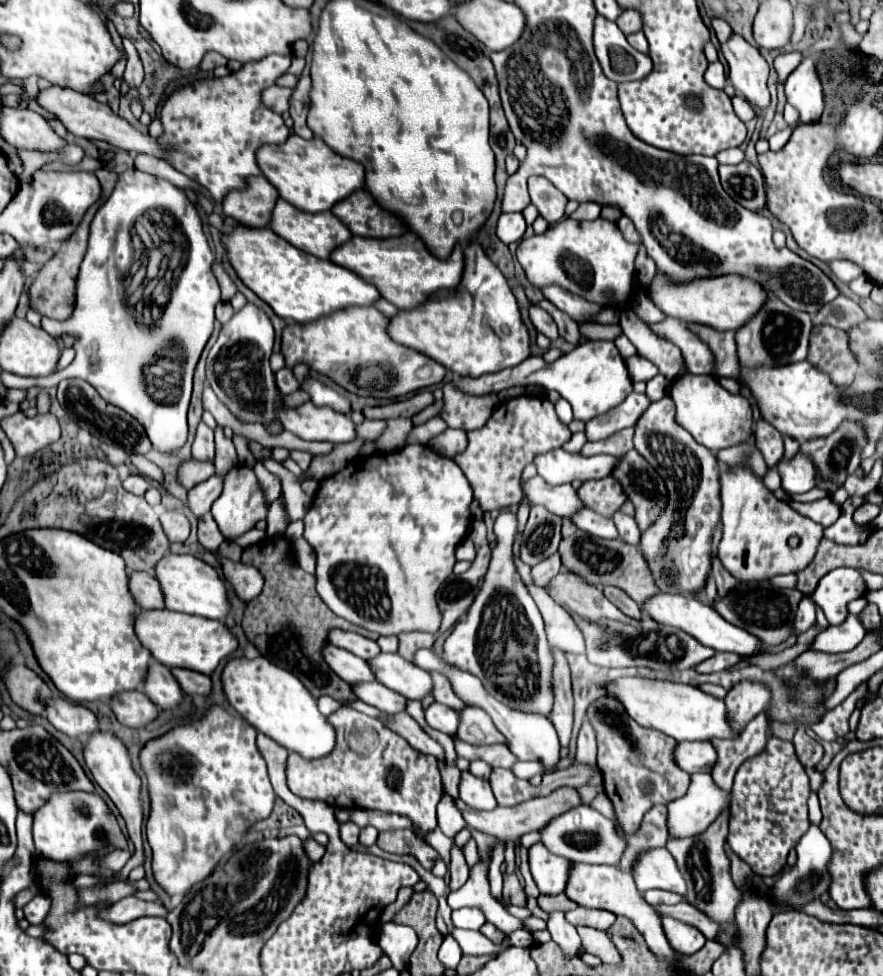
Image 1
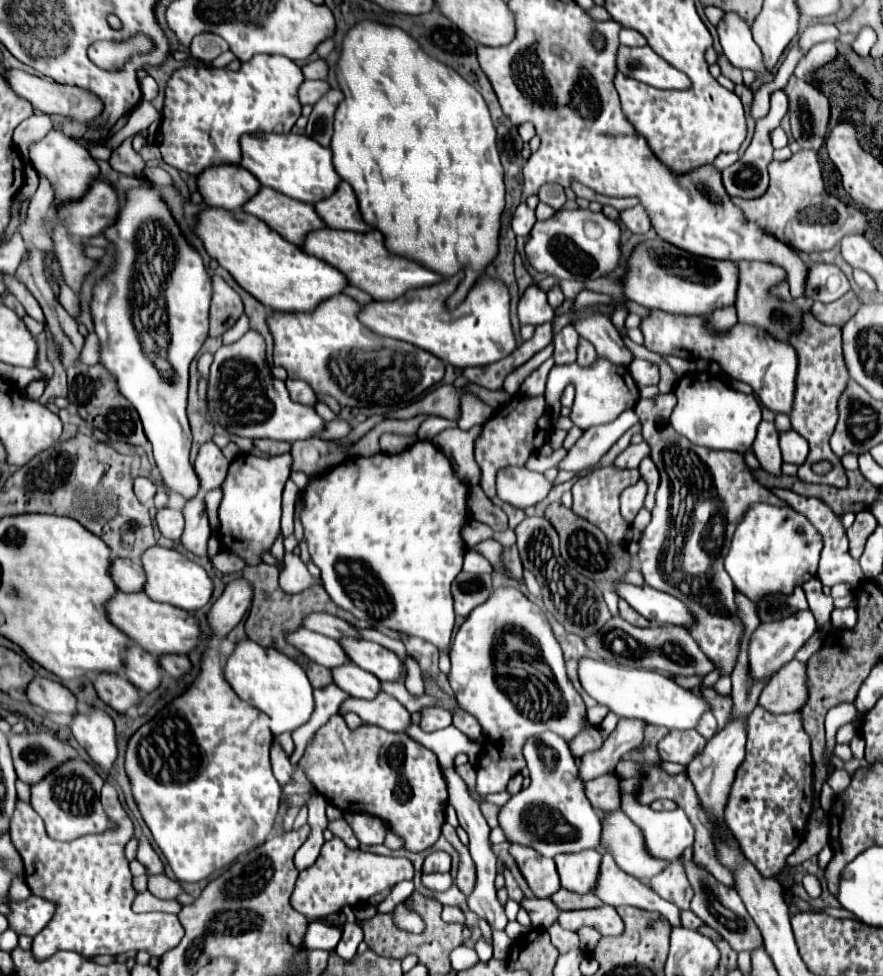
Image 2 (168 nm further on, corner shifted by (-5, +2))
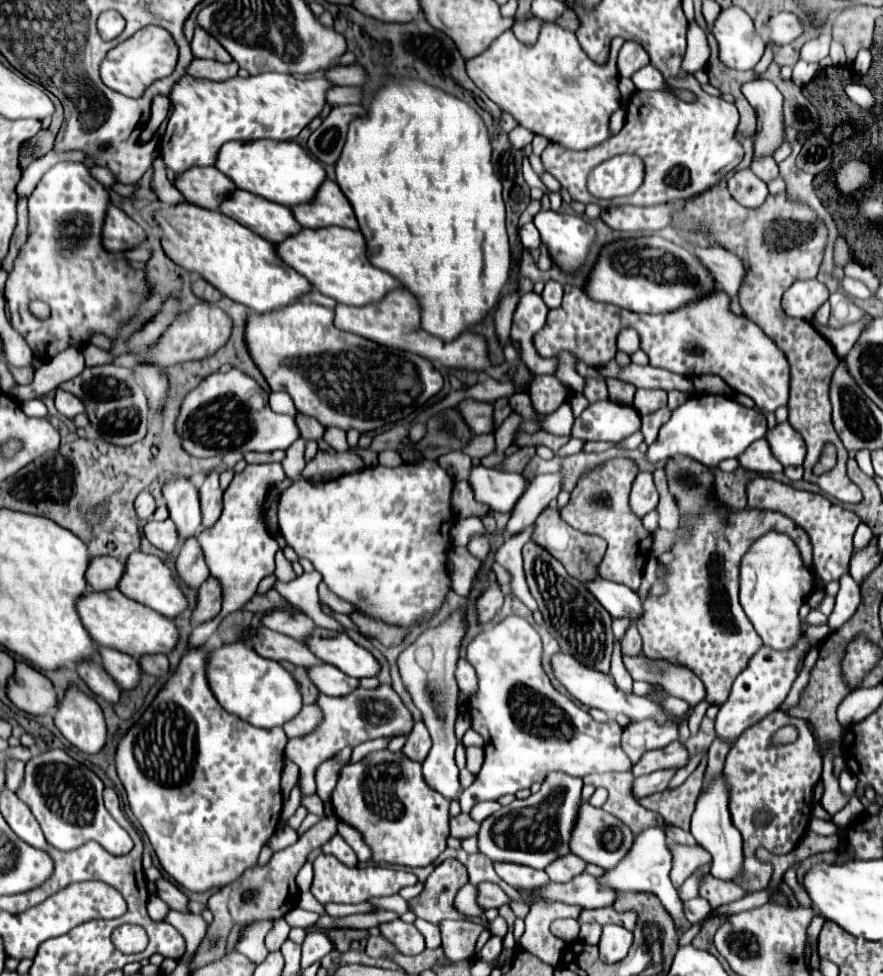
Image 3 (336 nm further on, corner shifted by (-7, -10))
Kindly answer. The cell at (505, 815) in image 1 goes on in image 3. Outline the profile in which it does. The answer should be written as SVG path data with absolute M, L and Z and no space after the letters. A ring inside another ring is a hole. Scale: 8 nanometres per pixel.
M657 770L653 774L647 774L647 776L641 776L641 778L635 778L635 784L633 784L633 794L637 798L643 798L643 796L649 796L653 792L663 792L671 778L673 778L675 770Z

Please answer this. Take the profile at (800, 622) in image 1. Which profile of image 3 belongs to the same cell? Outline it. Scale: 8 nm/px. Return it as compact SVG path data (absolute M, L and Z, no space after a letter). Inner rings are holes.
M801 636L799 644L791 650L777 652L777 650L771 650L771 648L763 646L751 658L749 666L737 676L729 698L721 704L719 714L715 718L715 732L717 732L717 738L721 742L733 744L745 730L749 730L751 726L761 722L767 714L771 714L773 710L779 708L779 704L787 698L787 694L791 690L791 684L797 678L797 672L795 672L797 662L799 662L805 646L807 646L807 640L805 640L805 636Z

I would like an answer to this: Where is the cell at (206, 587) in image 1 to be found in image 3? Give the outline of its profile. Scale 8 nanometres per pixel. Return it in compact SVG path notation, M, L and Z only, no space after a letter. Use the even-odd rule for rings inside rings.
M133 552L127 562L125 562L125 574L121 576L121 586L117 586L117 590L121 590L127 598L153 608L155 612L163 614L165 618L175 618L177 614L181 614L187 608L187 600L177 584L177 578L171 576L171 570L157 558L151 554L143 554L143 552Z

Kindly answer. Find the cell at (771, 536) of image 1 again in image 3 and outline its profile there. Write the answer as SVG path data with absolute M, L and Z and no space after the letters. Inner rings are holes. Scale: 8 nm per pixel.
M781 532L761 536L741 562L741 606L761 636L773 650L789 650L803 634L799 608L813 592L813 574L805 568L795 542Z

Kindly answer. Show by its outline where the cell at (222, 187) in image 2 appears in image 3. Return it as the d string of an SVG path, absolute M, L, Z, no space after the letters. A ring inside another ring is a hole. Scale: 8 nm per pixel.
M193 166L193 170L185 170L185 174L175 176L175 188L187 202L219 210L221 200L235 190L235 184L215 166Z

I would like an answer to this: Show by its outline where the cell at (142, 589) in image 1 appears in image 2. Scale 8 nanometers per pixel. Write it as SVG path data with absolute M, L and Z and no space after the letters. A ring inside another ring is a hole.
M115 558L111 564L111 576L115 578L115 586L121 592L143 592L145 570L141 562L133 562L129 558Z

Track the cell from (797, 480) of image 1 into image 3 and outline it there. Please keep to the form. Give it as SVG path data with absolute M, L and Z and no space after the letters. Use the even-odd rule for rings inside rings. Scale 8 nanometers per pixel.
M781 422L775 428L767 430L765 434L773 456L783 464L783 466L801 466L805 460L805 444L801 434L791 428L789 422Z

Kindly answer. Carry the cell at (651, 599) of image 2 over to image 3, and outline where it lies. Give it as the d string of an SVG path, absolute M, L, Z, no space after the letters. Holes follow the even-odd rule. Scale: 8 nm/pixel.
M595 578L593 582L587 582L587 590L599 600L599 604L613 616L629 616L633 620L639 618L641 614L641 598L629 590L623 584L615 584L605 578Z

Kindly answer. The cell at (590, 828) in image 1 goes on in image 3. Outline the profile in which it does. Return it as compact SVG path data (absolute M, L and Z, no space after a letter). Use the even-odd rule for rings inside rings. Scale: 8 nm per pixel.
M551 772L537 794L525 800L513 800L481 822L477 834L479 852L497 862L525 864L543 870L555 858L569 854L569 838L581 804L583 780L563 772Z

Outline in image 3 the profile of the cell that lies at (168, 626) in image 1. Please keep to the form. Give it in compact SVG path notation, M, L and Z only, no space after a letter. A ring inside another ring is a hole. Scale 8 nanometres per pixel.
M89 590L89 594L77 602L77 614L83 626L89 630L93 642L125 652L137 660L143 654L167 654L177 644L177 628L169 618L135 600L129 600L119 590L105 590L105 594Z

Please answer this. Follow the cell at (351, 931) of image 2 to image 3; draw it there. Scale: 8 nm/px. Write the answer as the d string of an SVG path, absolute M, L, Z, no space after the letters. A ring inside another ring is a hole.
M311 892L301 893L297 906L311 912L316 912L319 915L326 914L325 908L320 904Z

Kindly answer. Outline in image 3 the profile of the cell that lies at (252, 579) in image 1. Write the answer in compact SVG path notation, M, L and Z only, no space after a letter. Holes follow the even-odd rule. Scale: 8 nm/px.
M191 650L187 652L177 670L167 678L167 682L163 684L163 688L157 692L157 696L153 698L151 706L143 712L143 716L127 730L127 734L119 740L117 744L117 752L115 752L115 766L117 766L117 776L121 780L121 784L125 786L127 798L129 798L129 806L131 812L137 816L137 820L141 822L163 870L183 888L191 890L191 892L205 892L209 888L221 888L229 882L235 882L247 868L253 868L257 864L259 852L261 848L269 842L269 838L273 836L273 832L277 830L279 818L281 818L281 808L283 808L283 796L281 796L281 770L283 770L283 750L287 744L287 734L283 732L283 728L273 728L273 730L261 730L257 726L251 726L249 722L243 722L239 716L229 714L227 710L221 708L221 704L217 702L217 698L211 694L207 678L205 678L205 662L207 662L207 650Z

